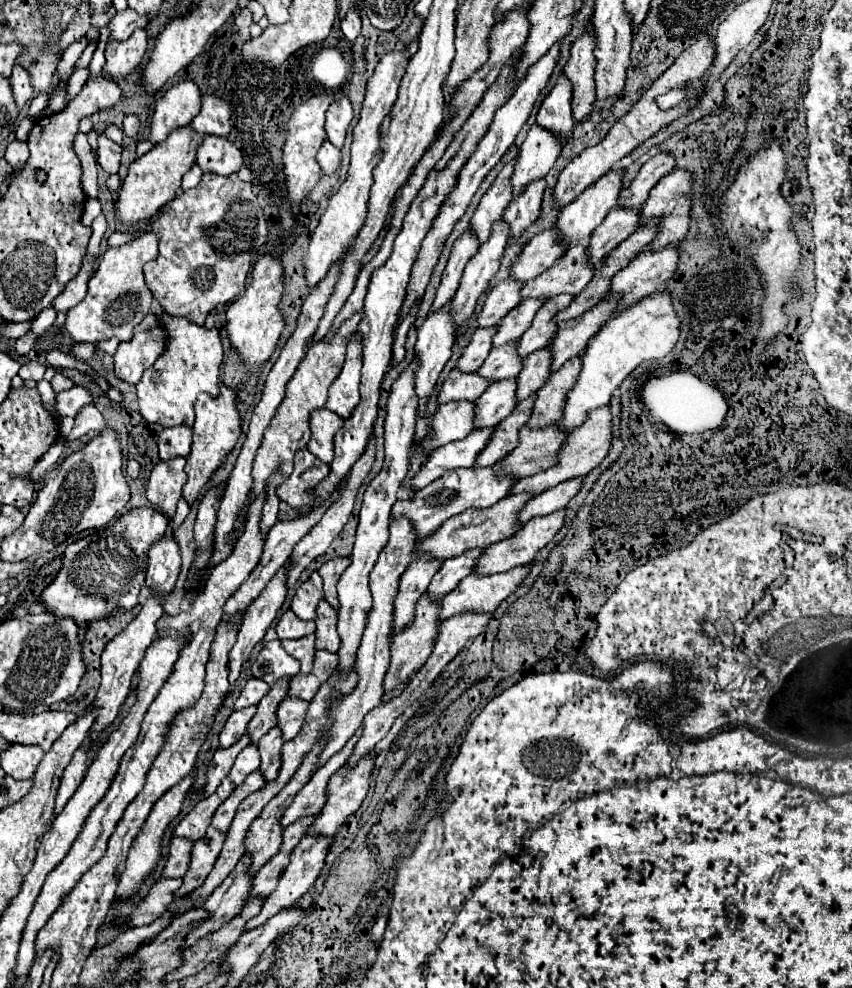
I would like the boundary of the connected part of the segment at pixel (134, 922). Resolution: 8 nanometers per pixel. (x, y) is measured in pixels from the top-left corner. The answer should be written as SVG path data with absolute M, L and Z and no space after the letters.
M160 879L152 887L148 897L144 901L140 901L138 907L134 909L130 927L140 927L140 925L148 925L148 923L156 921L174 901L174 893L180 885L182 885L182 879Z

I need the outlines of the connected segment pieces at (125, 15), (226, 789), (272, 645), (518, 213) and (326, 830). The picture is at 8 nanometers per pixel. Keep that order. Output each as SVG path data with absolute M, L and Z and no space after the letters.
M130 7L126 11L120 11L114 15L114 19L108 23L108 27L112 29L112 39L128 39L128 35L132 35L136 29L146 29L148 19L144 19L144 15L136 15L136 11L132 11Z
M226 777L226 779L220 783L220 787L218 787L218 791L216 791L214 795L206 797L204 801L200 801L200 803L174 827L174 835L176 835L176 837L188 837L188 839L192 839L192 841L202 839L202 837L206 835L206 829L208 829L210 821L212 821L212 815L216 813L216 809L220 807L220 803L224 803L224 801L230 797L230 793L232 793L234 789L236 789L236 785Z
M280 639L268 641L252 665L252 675L264 679L268 685L276 683L284 675L298 675L298 673L300 673L300 661L282 649Z
M546 181L530 183L520 197L514 197L504 211L504 221L510 225L510 241L516 241L542 213L542 195Z
M370 751L356 763L356 767L348 767L344 771L342 767L332 775L328 783L328 801L322 807L320 817L314 821L314 825L308 829L308 835L334 835L340 825L348 819L348 815L356 813L370 789L370 777L376 769L376 757L378 751Z

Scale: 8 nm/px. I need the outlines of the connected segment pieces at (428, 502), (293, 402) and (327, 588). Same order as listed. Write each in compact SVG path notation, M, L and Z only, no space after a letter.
M476 467L476 471L456 469L456 471L450 471L448 475L432 481L424 489L418 489L412 499L396 501L392 515L394 517L408 515L408 519L416 527L416 533L420 537L426 537L426 535L434 533L446 519L450 519L454 515L460 515L472 507L480 507L480 509L492 507L500 499L508 497L508 487L512 487L512 483L516 483L516 479L504 479L504 477L496 475L496 471L492 471L492 467Z
M358 311L356 315L352 315L350 319L346 319L338 331L332 335L330 343L326 341L318 341L308 349L308 355L304 357L304 361L300 363L298 371L294 373L292 381L286 387L286 399L282 401L282 405L278 407L276 417L270 421L262 445L258 449L258 455L254 459L254 489L252 489L252 499L256 499L264 489L268 489L268 501L264 505L264 513L262 513L262 529L270 531L272 525L278 519L278 495L276 489L290 473L292 473L292 463L294 463L294 453L300 449L306 449L308 439L310 439L310 415L314 409L322 409L326 403L326 395L328 395L328 387L332 385L332 381L340 375L342 367L344 367L344 359L346 359L346 345L348 341L356 335L360 319L364 319L364 311Z
M336 557L336 559L326 561L326 563L318 569L318 573L320 573L322 579L324 579L324 599L326 599L334 609L338 609L336 583L338 583L342 571L346 571L348 565L350 565L350 559L348 559L348 557Z

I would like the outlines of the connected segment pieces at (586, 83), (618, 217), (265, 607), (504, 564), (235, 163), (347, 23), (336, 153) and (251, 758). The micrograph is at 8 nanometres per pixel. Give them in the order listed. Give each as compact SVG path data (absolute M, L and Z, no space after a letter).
M590 29L572 45L570 59L564 67L564 73L572 83L572 115L578 123L592 115L592 103L596 101L594 65L594 33Z
M616 205L610 215L596 227L590 239L590 261L592 265L600 265L602 259L616 249L628 235L632 235L640 227L640 209L628 211L628 207Z
M284 563L284 567L272 577L272 581L266 585L266 589L248 605L242 627L238 631L238 641L230 651L230 683L234 685L234 681L240 675L240 667L242 663L248 659L248 655L252 653L254 645L258 641L262 641L266 629L270 627L270 623L274 621L278 609L282 607L288 587L284 583L284 571L288 571L288 563Z
M560 509L560 511L556 511L556 513L548 515L548 517L534 517L534 519L530 519L516 535L512 535L512 537L508 537L504 541L498 541L498 543L494 543L490 547L486 547L486 551L480 557L478 567L474 569L474 573L478 573L478 575L492 575L492 573L510 571L510 569L514 569L518 565L530 563L536 557L536 553L540 549L544 549L554 539L554 535L564 527L564 523L566 523L566 509Z
M206 135L198 147L198 165L204 173L216 175L232 175L242 167L240 149L228 139L220 139L216 135Z
M350 11L346 15L346 19L342 21L342 33L348 41L354 41L360 35L360 13L358 11Z
M324 141L324 145L320 147L318 155L316 155L322 171L326 175L332 175L338 167L340 167L340 161L342 161L342 153L338 147L334 147L330 141Z
M250 745L250 747L246 747L246 749L240 751L240 755L236 757L236 763L234 763L234 767L232 767L232 771L230 771L228 777L230 777L236 785L240 785L240 783L244 783L244 779L246 779L252 771L256 771L258 767L260 767L258 747L256 747L256 745Z

